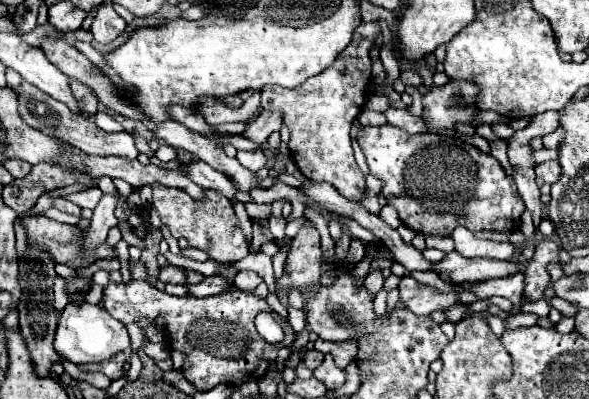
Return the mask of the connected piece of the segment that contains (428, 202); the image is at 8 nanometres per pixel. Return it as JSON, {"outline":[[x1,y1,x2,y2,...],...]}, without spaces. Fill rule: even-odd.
{"outline":[[391,124,361,128,357,134,357,142,363,148,363,154,369,164,369,172,375,178,383,180,381,194,385,196,387,204,391,204,397,210,401,222,407,228,411,228,415,234,451,236,455,226,465,226,471,232,519,228,519,216,523,214,525,204,517,194,515,184,505,176,501,164,491,154,481,152,469,142,445,134,431,134,431,132,409,134]]}

